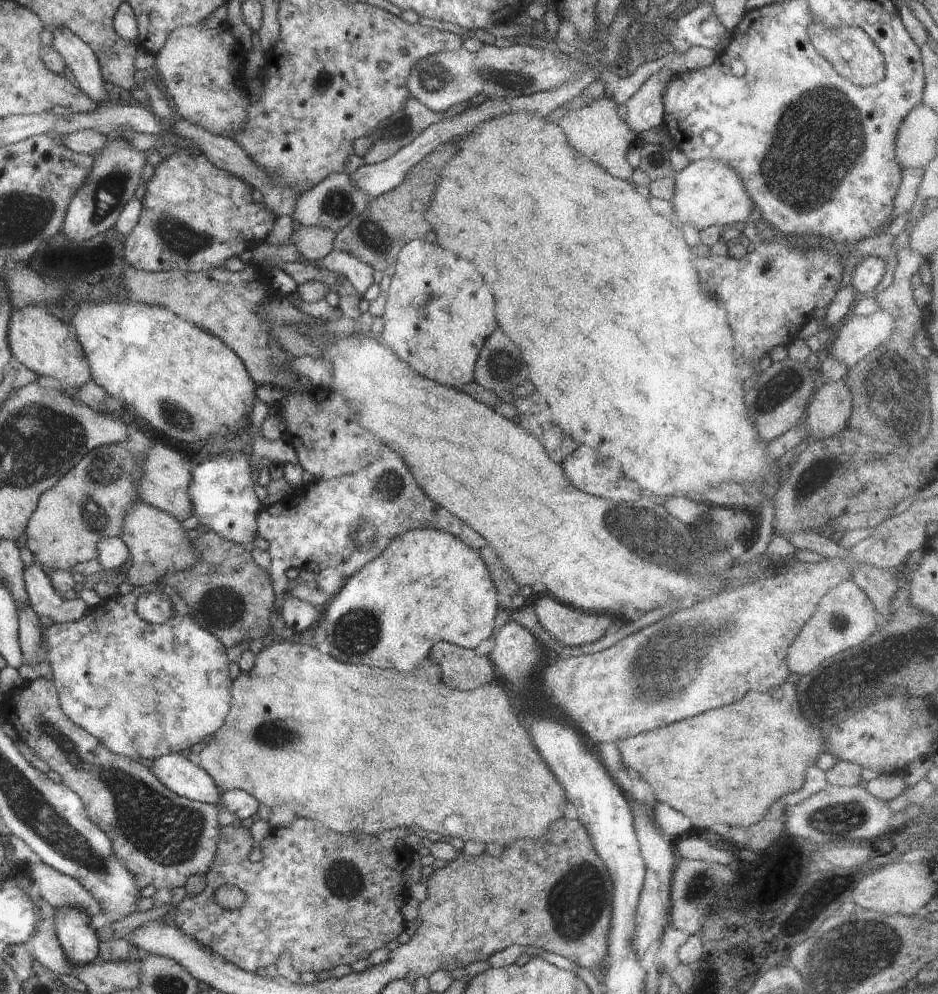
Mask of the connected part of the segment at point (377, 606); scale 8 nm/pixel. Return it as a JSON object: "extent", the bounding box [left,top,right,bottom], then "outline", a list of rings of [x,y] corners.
{"extent":[321,528,501,666],"outline":[[[431,528],[414,529],[411,531],[406,531],[403,535],[393,537],[393,541],[388,543],[388,546],[374,560],[371,560],[368,564],[366,564],[366,566],[363,566],[360,570],[357,570],[354,574],[352,574],[352,576],[349,576],[344,580],[344,584],[341,586],[338,594],[335,594],[328,602],[328,605],[323,608],[321,624],[324,630],[322,630],[322,632],[324,636],[326,636],[326,640],[328,640],[328,644],[330,644],[330,654],[332,654],[336,660],[344,660],[344,662],[352,662],[352,664],[366,664],[366,666],[390,666],[390,656],[392,656],[392,664],[394,664],[394,666],[416,666],[416,662],[420,662],[422,658],[426,658],[426,656],[428,656],[428,650],[434,646],[434,642],[439,643],[442,642],[442,640],[446,640],[447,643],[465,649],[474,649],[480,644],[480,642],[484,642],[484,640],[490,638],[492,636],[492,629],[494,627],[494,618],[496,618],[496,615],[501,609],[499,607],[499,599],[500,594],[497,592],[496,587],[494,587],[494,583],[490,578],[486,565],[480,557],[479,550],[472,548],[470,545],[462,542],[462,540],[460,540],[460,538],[457,536],[443,530]]]}

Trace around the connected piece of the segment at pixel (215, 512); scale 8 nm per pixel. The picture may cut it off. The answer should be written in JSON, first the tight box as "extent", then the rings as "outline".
{"extent":[189,452,262,551],"outline":[[[235,452],[230,457],[222,454],[221,457],[214,457],[208,454],[210,458],[202,464],[198,464],[191,472],[192,478],[189,486],[189,497],[191,500],[193,514],[198,518],[199,524],[206,526],[209,531],[216,531],[218,536],[231,543],[240,545],[247,551],[252,551],[254,538],[257,534],[257,516],[262,507],[262,502],[256,497],[253,486],[255,481],[251,476],[251,457],[244,452]]]}

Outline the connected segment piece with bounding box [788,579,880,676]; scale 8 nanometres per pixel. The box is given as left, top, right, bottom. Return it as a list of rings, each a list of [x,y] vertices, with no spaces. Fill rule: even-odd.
[[[852,579],[840,581],[820,598],[816,612],[790,645],[790,672],[800,676],[812,672],[824,659],[836,656],[836,652],[860,645],[876,631],[879,624],[879,614],[866,593]]]

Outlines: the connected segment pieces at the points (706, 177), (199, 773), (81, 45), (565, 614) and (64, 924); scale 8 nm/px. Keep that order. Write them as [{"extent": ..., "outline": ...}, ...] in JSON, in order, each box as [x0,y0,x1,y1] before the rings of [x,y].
[{"extent":[672,161,754,230],"outline":[[[692,161],[683,170],[675,174],[675,190],[672,195],[672,210],[675,216],[674,223],[678,228],[681,225],[692,224],[703,230],[708,226],[720,226],[721,229],[730,228],[736,222],[754,221],[753,206],[741,178],[733,169],[722,161]]]},{"extent":[150,754,221,806],"outline":[[[168,754],[156,758],[150,769],[168,790],[175,791],[178,798],[185,798],[190,804],[214,806],[220,799],[221,790],[195,759]]]},{"extent":[51,27,109,104],"outline":[[[66,27],[54,29],[51,33],[54,36],[52,46],[63,56],[67,74],[72,76],[95,104],[109,99],[103,86],[99,59],[91,46]]]},{"extent":[534,596,612,646],"outline":[[[552,596],[539,598],[534,612],[545,631],[565,646],[590,644],[602,636],[612,623],[612,616],[570,607]]]},{"extent":[55,907,98,967],"outline":[[[74,907],[57,910],[55,933],[66,958],[74,967],[92,964],[98,956],[97,920],[90,920],[87,914]]]}]

